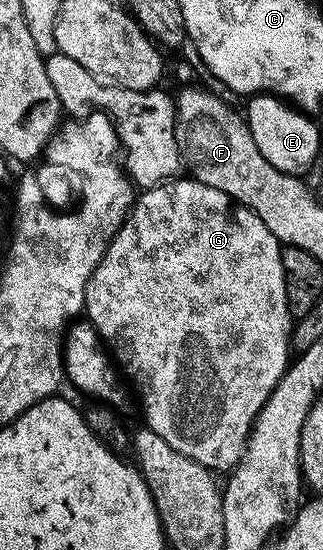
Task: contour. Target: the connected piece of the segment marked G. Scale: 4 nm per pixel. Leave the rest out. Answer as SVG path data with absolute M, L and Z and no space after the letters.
M173 177L154 187L149 187L144 195L135 200L131 211L124 219L124 224L116 231L110 241L102 261L94 269L90 281L86 285L84 311L87 322L101 339L104 340L119 370L128 374L128 379L140 390L140 403L144 406L146 426L166 445L178 449L178 453L186 453L194 461L208 468L213 473L231 472L244 454L244 446L248 444L248 432L256 415L266 405L270 393L278 385L284 372L290 366L290 348L292 347L292 329L294 320L286 301L286 277L282 269L280 256L282 244L276 240L274 233L262 225L262 221L253 211L234 203L222 189L210 189L210 185L202 185L191 177Z

